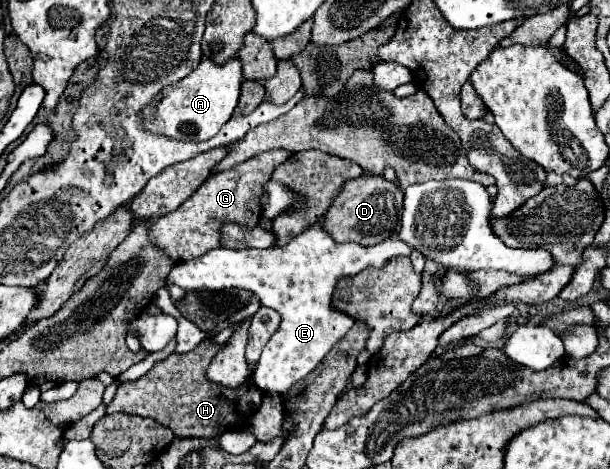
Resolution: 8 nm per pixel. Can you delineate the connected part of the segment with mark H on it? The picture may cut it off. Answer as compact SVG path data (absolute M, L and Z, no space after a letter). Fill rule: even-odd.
M206 337L190 353L172 353L168 359L158 361L138 381L120 385L112 403L106 407L106 413L122 411L130 415L154 417L156 421L172 429L176 437L216 437L224 431L246 431L264 397L264 393L252 383L252 371L256 369L256 365L248 365L250 377L238 389L228 389L226 385L208 381L206 369L212 357L222 347L224 345L214 343L212 337Z

